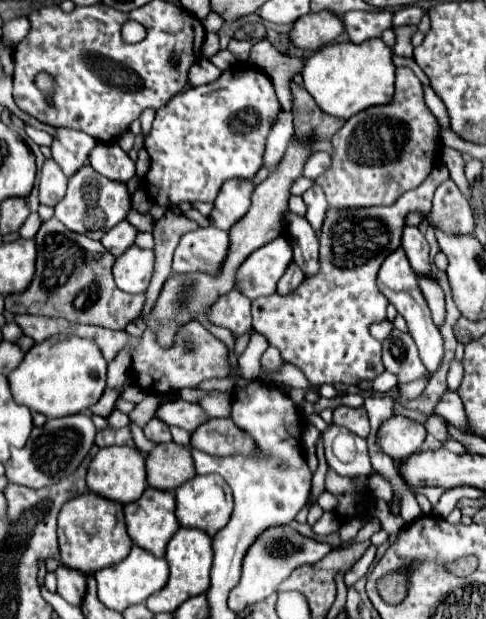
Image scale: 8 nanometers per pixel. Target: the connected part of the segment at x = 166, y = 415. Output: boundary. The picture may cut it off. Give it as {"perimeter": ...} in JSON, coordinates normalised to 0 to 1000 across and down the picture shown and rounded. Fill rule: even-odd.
{"perimeter":[[[352,646],[331,653],[319,666],[319,675],[340,682],[344,688],[368,688],[385,698],[397,698],[409,685],[430,679],[430,672],[405,653],[381,646]]]}

